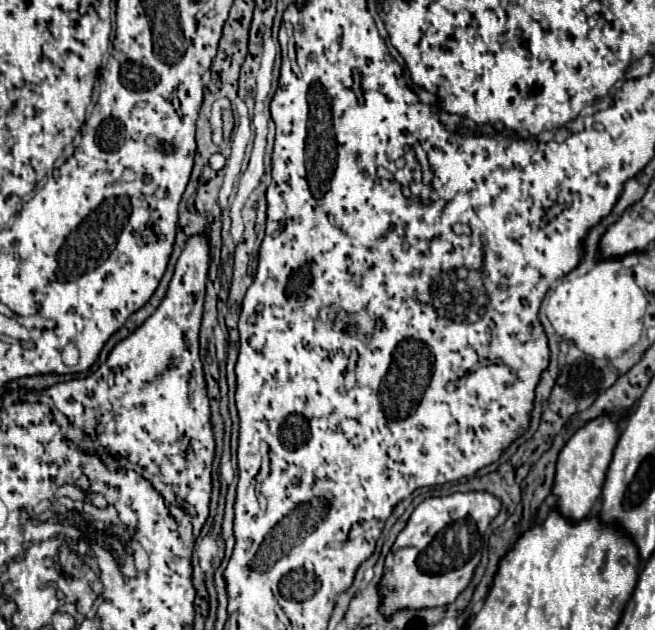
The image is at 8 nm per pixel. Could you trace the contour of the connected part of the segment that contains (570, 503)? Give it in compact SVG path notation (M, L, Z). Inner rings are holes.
M603 413L591 421L587 421L563 447L563 451L559 453L559 461L557 461L557 475L555 475L555 485L553 485L553 493L557 495L557 509L577 521L583 519L591 513L597 497L601 495L603 483L605 483L605 473L607 467L611 463L611 455L613 449L617 445L619 439L619 431L617 431L617 421Z

